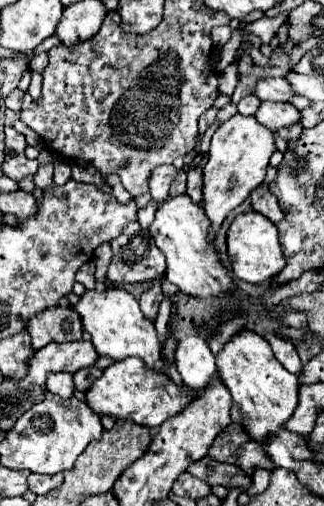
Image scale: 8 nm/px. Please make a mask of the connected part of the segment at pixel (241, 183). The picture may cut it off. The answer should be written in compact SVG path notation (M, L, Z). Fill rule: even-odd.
M237 113L215 131L209 145L207 165L203 167L203 201L201 201L203 211L211 221L209 239L215 239L215 233L219 231L225 217L237 205L241 205L257 185L263 183L265 169L273 153L275 153L273 133L261 123L257 123L253 115L245 117Z

